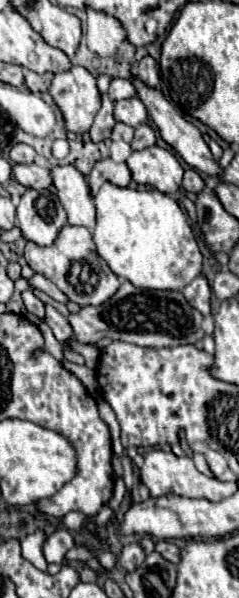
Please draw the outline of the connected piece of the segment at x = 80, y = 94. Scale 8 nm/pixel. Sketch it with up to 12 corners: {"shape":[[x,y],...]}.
{"shape":[[83,66],[55,74],[49,94],[67,132],[85,134],[101,106]]}

